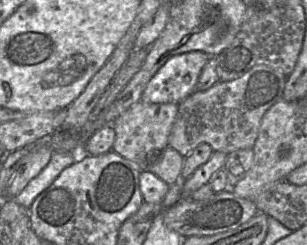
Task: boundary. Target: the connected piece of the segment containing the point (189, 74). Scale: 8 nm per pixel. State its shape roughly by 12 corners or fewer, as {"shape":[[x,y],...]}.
{"shape":[[210,56],[171,57],[142,93],[145,103],[179,104],[195,91]]}

